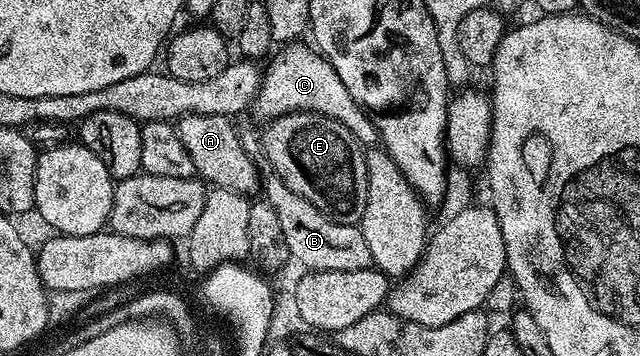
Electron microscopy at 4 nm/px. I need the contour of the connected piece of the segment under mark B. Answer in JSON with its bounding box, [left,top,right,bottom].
[260,168,373,272]

